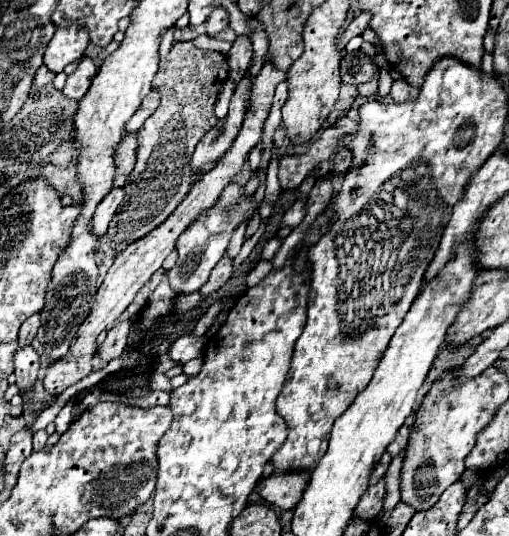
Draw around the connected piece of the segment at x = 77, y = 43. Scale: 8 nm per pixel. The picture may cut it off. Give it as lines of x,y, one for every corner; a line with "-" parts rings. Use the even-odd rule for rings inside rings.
72,25
68,29
56,29
52,41
46,47
44,53
44,65
52,71
52,73
60,73
64,71
64,67
68,63
76,63
84,57
84,49
90,43
88,39
88,31

